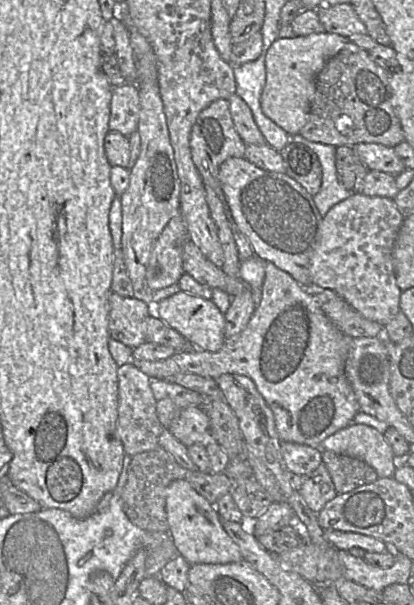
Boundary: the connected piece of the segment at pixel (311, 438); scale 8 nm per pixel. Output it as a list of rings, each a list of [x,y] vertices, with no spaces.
[[[266,262],[258,306],[246,327],[239,334],[226,339],[218,351],[188,348],[176,351],[163,360],[133,360],[132,363],[150,378],[165,379],[178,373],[193,373],[213,379],[226,373],[247,376],[255,383],[258,392],[273,411],[281,442],[320,448],[324,439],[351,424],[354,416],[360,412],[353,389],[345,376],[349,338],[352,337],[342,333],[328,319],[304,286],[287,272]]]

